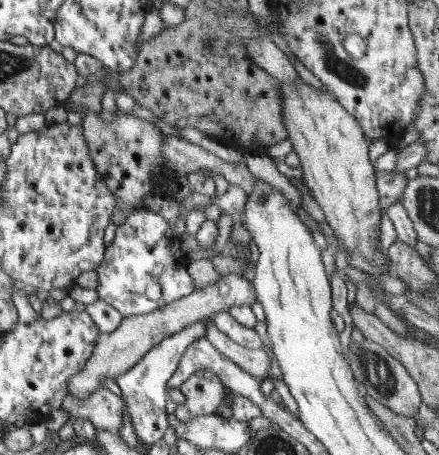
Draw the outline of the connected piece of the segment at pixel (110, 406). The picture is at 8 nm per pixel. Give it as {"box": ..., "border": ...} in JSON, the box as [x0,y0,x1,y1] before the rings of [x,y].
{"box":[62,387,124,435],"border":[[[98,387],[98,390],[86,400],[67,396],[62,407],[73,419],[77,417],[88,419],[96,429],[120,435],[124,401],[121,395],[114,394],[108,387]]]}

